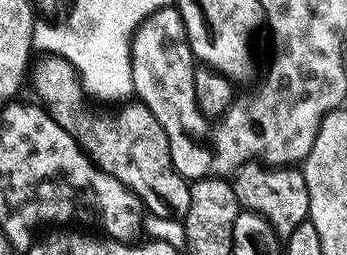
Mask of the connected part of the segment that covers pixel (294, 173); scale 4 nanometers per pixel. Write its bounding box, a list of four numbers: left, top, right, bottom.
[231,161,309,238]

